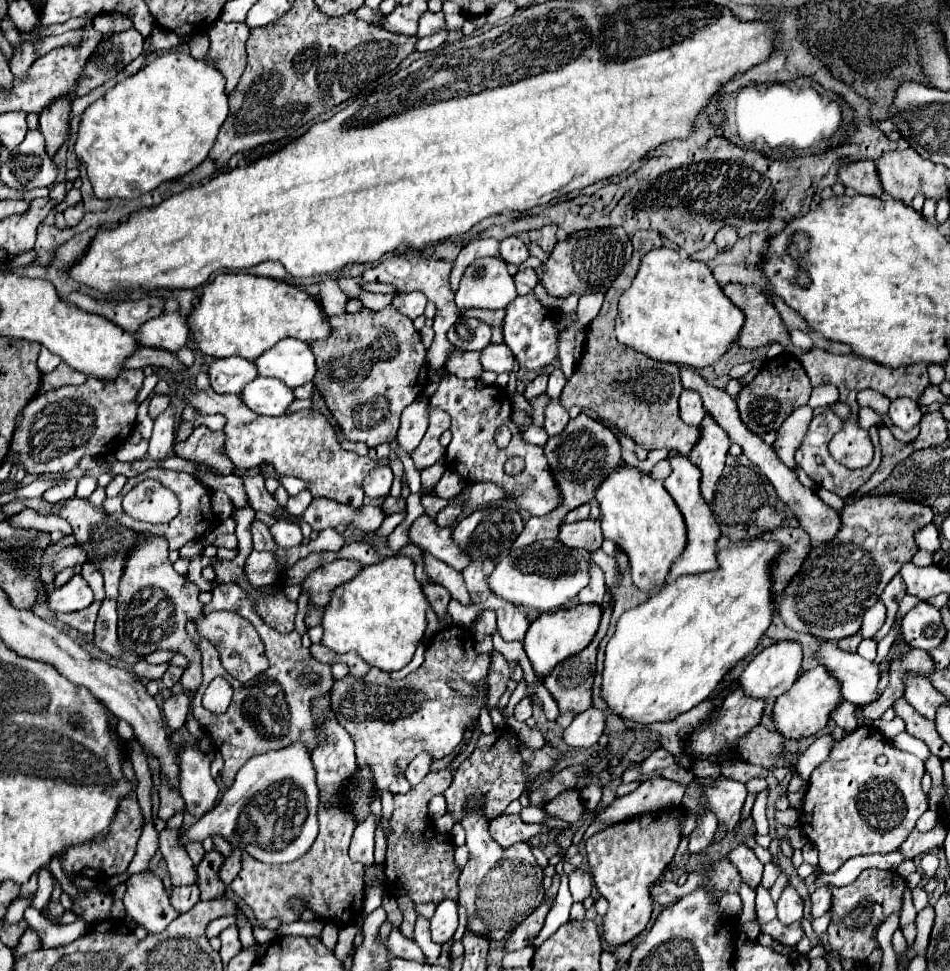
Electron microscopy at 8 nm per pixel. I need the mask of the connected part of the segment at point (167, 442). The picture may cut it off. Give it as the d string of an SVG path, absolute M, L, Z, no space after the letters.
M169 404L167 410L155 418L153 436L149 440L149 458L165 460L169 450L173 448L173 440L175 440L175 408L173 404Z

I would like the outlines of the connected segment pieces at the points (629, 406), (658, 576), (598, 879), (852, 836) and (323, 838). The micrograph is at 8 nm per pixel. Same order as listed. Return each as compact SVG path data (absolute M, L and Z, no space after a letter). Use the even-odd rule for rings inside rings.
M653 230L635 232L631 242L633 242L633 256L617 276L617 280L611 284L611 288L607 290L603 308L597 314L597 318L591 322L587 332L587 354L575 366L575 372L569 384L563 388L563 394L559 400L565 410L569 410L571 406L593 410L601 420L609 422L611 426L617 426L621 432L631 436L639 446L673 448L679 454L689 456L689 452L693 450L693 446L701 436L701 428L687 426L679 418L677 400L679 400L679 394L683 392L683 386L679 380L679 366L651 360L641 352L621 346L615 338L613 324L617 316L619 296L631 286L631 280L639 270L641 258L653 248L663 246L659 232L653 232Z
M621 464L619 468L615 468L595 490L595 500L601 508L601 530L603 536L613 540L627 556L629 556L629 564L631 564L631 576L633 576L633 584L639 590L651 590L653 586L659 586L665 582L671 564L675 562L675 558L685 550L685 520L681 516L681 512L677 510L673 498L669 496L669 492L665 490L661 480L651 478L647 472L641 472L639 468Z
M671 806L659 812L635 816L633 820L617 822L585 842L595 886L599 894L605 896L609 902L609 910L603 916L601 930L601 936L609 946L615 948L631 942L649 924L653 908L653 900L649 898L649 886L661 878L663 868L667 868L673 860L677 844L681 840L679 826L683 818L685 810L681 806Z
M861 726L853 734L847 734L843 740L833 742L829 758L813 770L803 802L803 822L809 824L803 826L803 830L807 838L819 848L819 866L823 868L823 872L835 872L851 856L875 852L887 854L899 850L901 842L905 842L905 838L915 828L917 818L927 810L927 796L921 788L923 774L923 760L895 748L873 726ZM877 756L887 756L887 764L877 766Z
M333 798L333 808L319 804L319 836L313 842L311 850L289 864L269 866L255 860L249 854L241 856L241 872L231 882L231 890L237 898L241 898L247 906L255 910L259 920L277 918L281 924L301 920L303 906L289 906L289 900L303 900L305 906L315 912L319 918L335 920L341 926L355 924L361 918L363 910L363 892L365 892L365 868L361 864L351 862L347 850L355 830L355 818L349 810L341 810L337 806L337 798Z

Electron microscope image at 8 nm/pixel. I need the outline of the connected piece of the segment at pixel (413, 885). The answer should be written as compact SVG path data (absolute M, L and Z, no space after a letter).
M449 770L429 772L417 786L407 794L395 794L395 812L391 818L391 834L387 838L387 860L385 860L385 890L391 898L407 896L413 904L439 904L445 898L457 900L459 868L453 862L453 844L445 842L443 834L431 826L427 804L429 800L449 788Z

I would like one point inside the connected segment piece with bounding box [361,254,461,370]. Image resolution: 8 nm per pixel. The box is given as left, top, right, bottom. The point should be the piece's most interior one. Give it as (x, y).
(430, 275)

